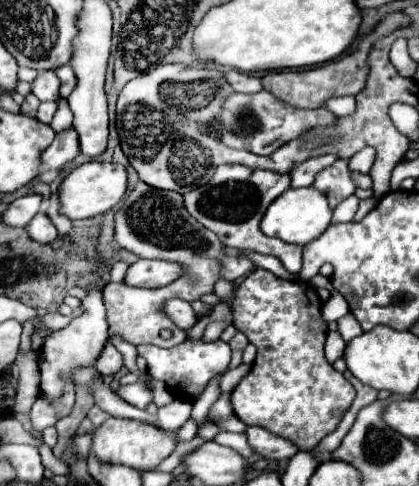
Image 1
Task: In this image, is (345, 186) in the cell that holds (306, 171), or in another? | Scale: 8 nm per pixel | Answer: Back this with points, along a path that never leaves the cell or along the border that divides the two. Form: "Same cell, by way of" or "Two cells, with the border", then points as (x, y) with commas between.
Two cells, with the border (312, 186), (315, 177), (321, 171), (323, 171), (323, 169), (330, 167), (336, 161), (336, 158)

